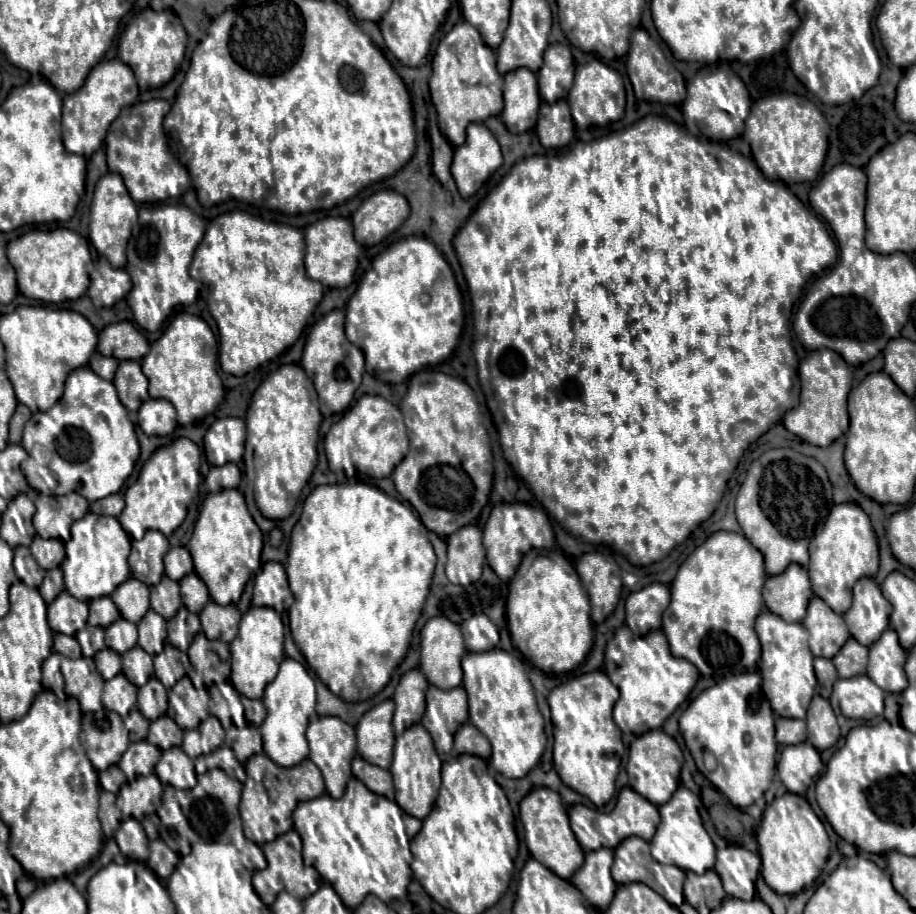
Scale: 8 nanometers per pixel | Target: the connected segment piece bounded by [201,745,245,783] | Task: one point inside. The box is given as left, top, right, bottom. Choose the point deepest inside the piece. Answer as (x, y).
(223, 757)

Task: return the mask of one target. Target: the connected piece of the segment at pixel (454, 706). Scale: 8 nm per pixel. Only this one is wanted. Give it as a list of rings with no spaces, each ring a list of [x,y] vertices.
[[[429,687],[427,709],[421,725],[431,733],[437,753],[449,753],[453,747],[453,735],[463,723],[469,721],[467,713],[467,693],[463,687],[443,691],[439,687]]]

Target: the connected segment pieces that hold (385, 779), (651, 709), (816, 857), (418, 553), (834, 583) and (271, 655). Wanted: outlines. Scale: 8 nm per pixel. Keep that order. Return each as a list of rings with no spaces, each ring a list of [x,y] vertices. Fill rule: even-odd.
[[[355,757],[353,759],[353,775],[359,777],[359,781],[363,781],[373,793],[393,799],[393,781],[391,781],[391,773],[387,769],[379,769],[377,765],[371,765],[365,759]]]
[[[623,625],[621,629],[615,631],[613,639],[607,643],[605,655],[607,655],[607,667],[603,665],[603,671],[619,687],[621,693],[613,709],[613,719],[623,733],[629,731],[635,735],[643,735],[651,729],[661,729],[665,719],[687,699],[687,695],[691,693],[691,689],[695,687],[695,683],[699,679],[699,671],[695,669],[695,665],[671,655],[667,637],[663,635],[661,629],[651,631],[645,637],[633,637],[631,629],[627,625]]]
[[[785,793],[767,805],[763,821],[757,831],[759,855],[761,855],[761,875],[765,883],[779,895],[795,895],[811,887],[821,875],[825,861],[829,859],[829,835],[825,825],[815,815],[805,797],[795,793]]]
[[[319,485],[305,499],[303,513],[291,531],[285,571],[295,595],[289,625],[309,667],[337,697],[349,703],[377,695],[411,647],[415,623],[429,595],[429,577],[435,571],[435,551],[413,509],[375,485]]]
[[[857,503],[835,505],[825,521],[825,527],[811,541],[809,555],[809,577],[813,593],[821,597],[835,613],[845,613],[851,607],[853,583],[861,577],[875,577],[879,567],[877,535],[867,513]]]
[[[251,607],[243,617],[239,625],[237,637],[229,643],[231,649],[231,674],[227,681],[213,685],[219,689],[223,699],[227,701],[229,713],[231,713],[232,726],[244,727],[247,720],[244,716],[244,708],[241,704],[241,697],[249,699],[261,699],[263,689],[275,679],[275,673],[279,669],[279,663],[285,659],[283,651],[283,641],[285,641],[285,629],[281,617],[275,613],[275,609],[259,609]]]

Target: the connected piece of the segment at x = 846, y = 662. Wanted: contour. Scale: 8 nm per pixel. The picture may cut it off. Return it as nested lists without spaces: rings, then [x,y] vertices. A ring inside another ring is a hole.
[[[853,637],[843,645],[843,649],[833,657],[839,677],[855,677],[867,669],[867,647],[857,643]]]

